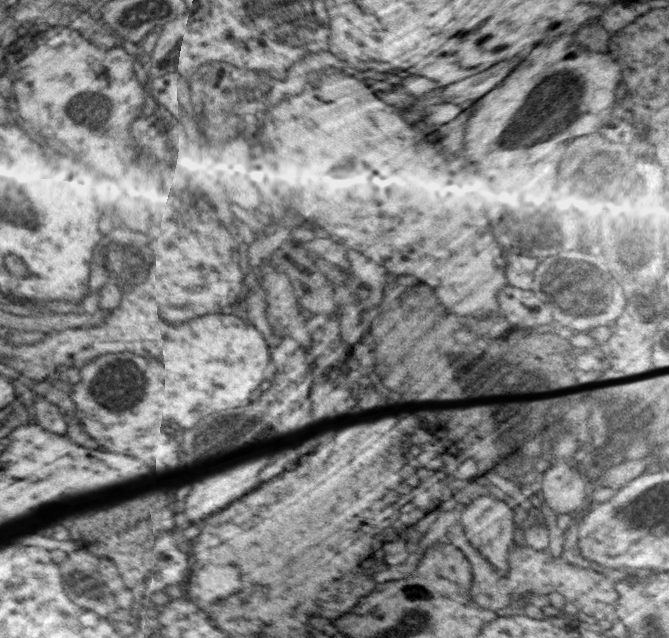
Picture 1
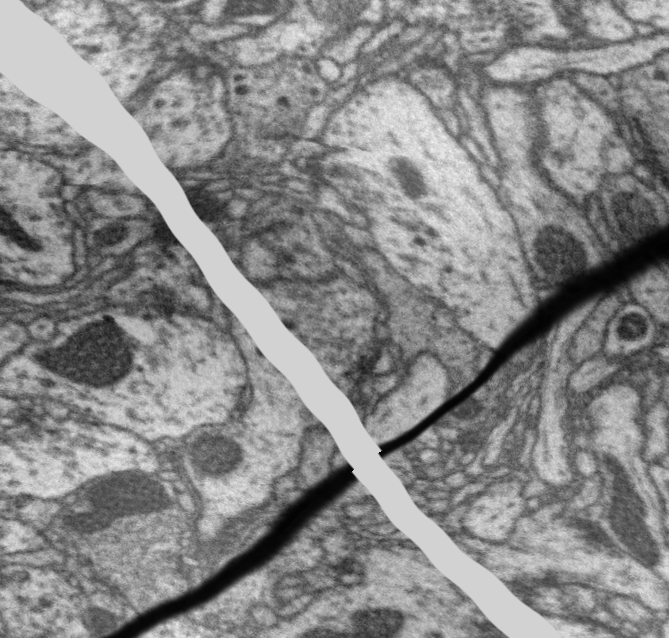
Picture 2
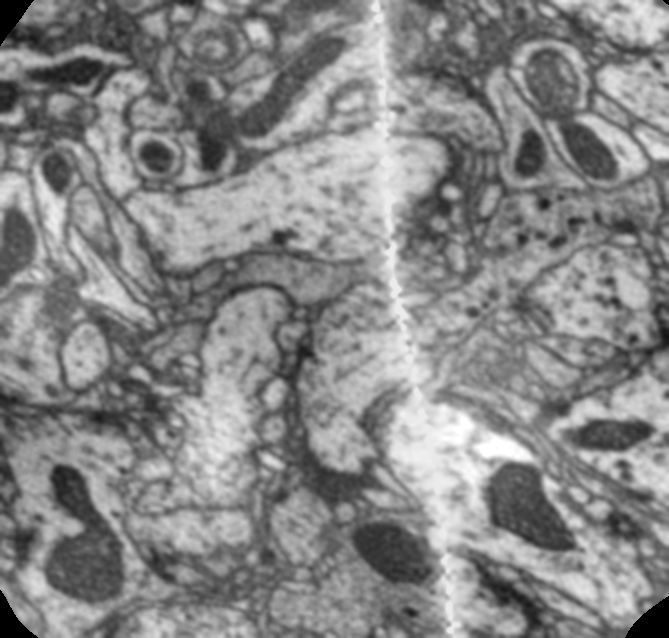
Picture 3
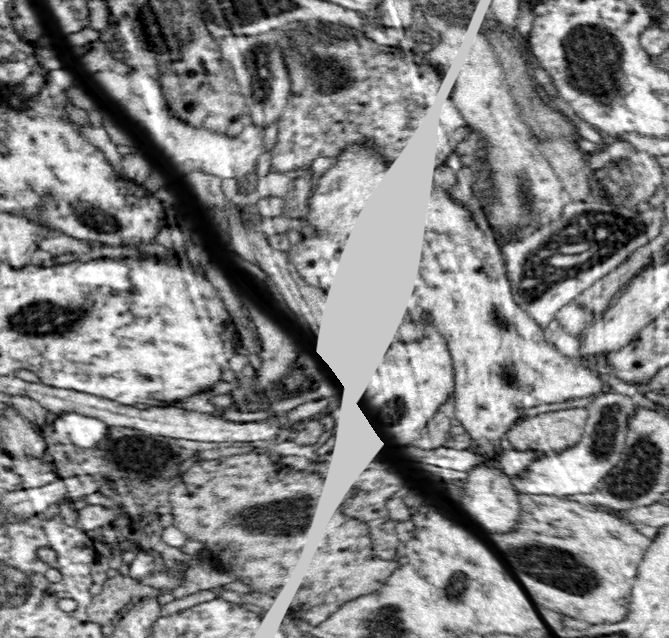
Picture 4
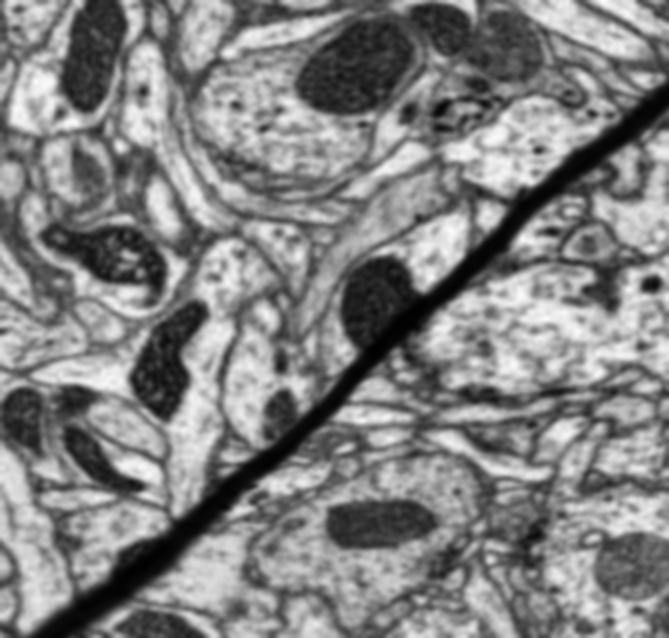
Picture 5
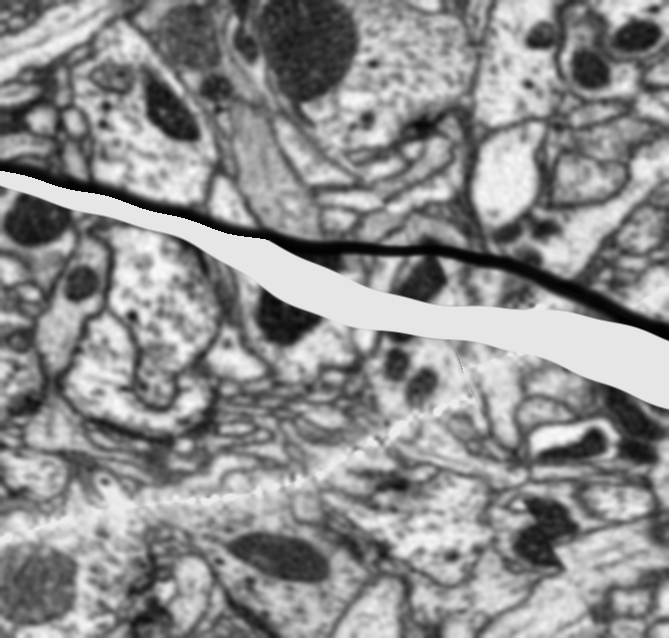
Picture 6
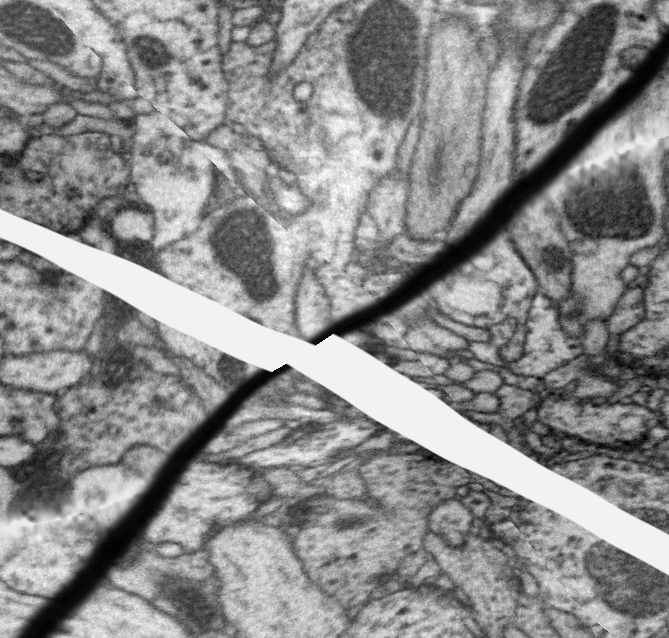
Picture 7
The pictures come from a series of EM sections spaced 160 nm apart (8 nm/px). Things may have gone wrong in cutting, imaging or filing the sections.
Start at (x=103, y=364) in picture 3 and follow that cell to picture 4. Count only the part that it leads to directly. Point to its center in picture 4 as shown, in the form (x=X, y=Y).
(x=492, y=502)

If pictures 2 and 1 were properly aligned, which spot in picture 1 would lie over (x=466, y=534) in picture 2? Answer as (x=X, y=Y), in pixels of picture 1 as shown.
(x=473, y=533)

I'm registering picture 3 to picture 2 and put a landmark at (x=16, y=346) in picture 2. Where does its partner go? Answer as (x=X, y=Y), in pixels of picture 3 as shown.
(x=583, y=541)

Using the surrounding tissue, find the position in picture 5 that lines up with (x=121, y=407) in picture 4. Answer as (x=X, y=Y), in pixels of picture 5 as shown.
(x=528, y=403)

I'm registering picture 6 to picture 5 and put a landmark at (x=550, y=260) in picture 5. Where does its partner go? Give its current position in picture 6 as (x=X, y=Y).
(x=108, y=306)

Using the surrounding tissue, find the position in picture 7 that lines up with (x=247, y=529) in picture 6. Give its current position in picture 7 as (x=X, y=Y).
(x=404, y=489)

